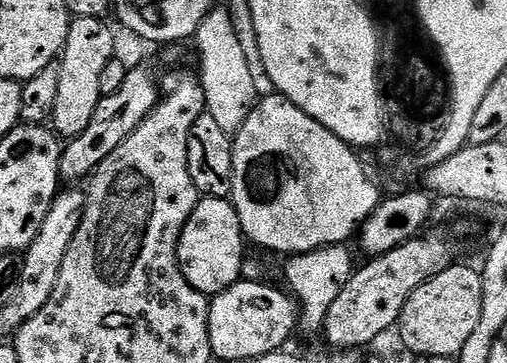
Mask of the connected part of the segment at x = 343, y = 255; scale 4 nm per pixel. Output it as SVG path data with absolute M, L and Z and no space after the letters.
M337 244L332 245L329 251L324 249L310 253L296 253L286 260L288 261L285 265L285 279L288 283L286 286L300 305L298 323L294 329L297 339L311 341L315 337L322 336L327 311L355 272L353 257L347 248L349 247L346 244Z

